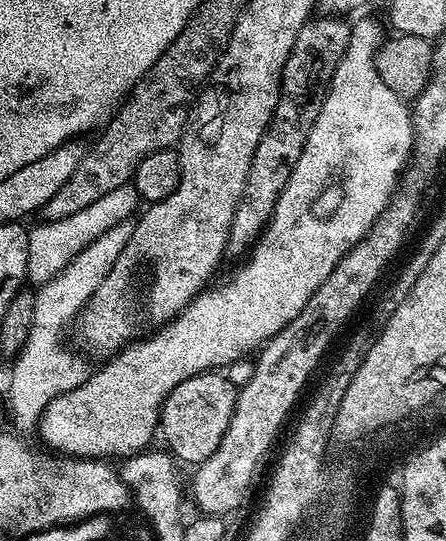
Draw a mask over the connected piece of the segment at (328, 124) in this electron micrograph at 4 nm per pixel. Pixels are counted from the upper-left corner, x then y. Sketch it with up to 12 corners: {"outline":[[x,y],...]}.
{"outline":[[351,24],[272,220],[225,283],[38,424],[127,457],[169,393],[259,352],[388,207],[412,113]]}

